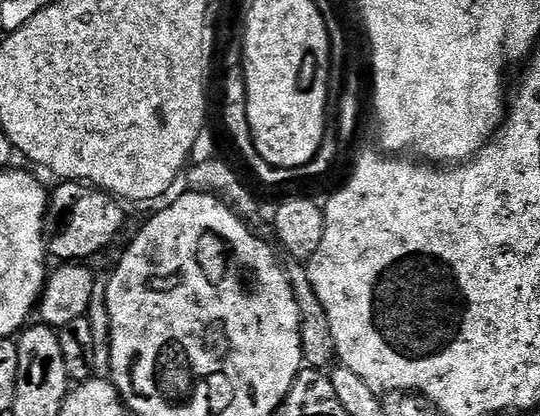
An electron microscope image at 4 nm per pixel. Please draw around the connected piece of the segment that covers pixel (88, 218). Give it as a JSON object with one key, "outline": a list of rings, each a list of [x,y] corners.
{"outline":[[[63,181],[56,189],[52,188],[47,202],[47,215],[43,218],[43,231],[47,243],[48,254],[52,258],[60,257],[63,263],[83,263],[86,257],[95,257],[119,232],[123,229],[123,209],[116,198],[103,192],[102,189],[92,187],[87,183],[77,181]]]}

